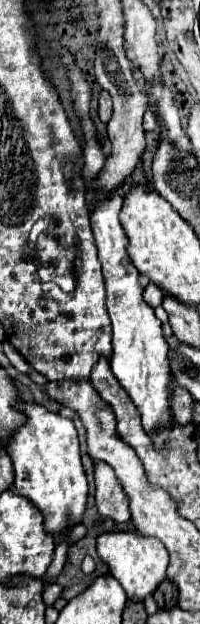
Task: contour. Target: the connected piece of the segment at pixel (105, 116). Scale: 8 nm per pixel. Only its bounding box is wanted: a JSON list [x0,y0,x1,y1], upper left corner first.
[99,91,111,123]

